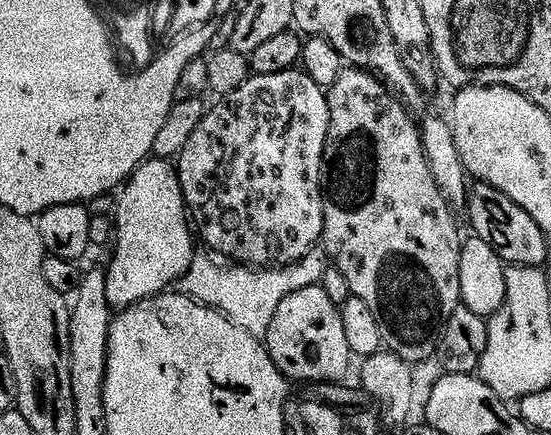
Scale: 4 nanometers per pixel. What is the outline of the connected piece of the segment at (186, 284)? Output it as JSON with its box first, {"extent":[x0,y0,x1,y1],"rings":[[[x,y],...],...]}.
{"extent":[177,247,329,339],"rings":[[[319,247],[312,249],[309,255],[305,255],[295,265],[278,267],[248,267],[238,263],[220,263],[207,257],[197,255],[193,259],[189,271],[177,282],[178,292],[186,293],[199,304],[215,309],[228,317],[234,325],[241,327],[241,331],[260,339],[266,338],[273,323],[273,315],[277,315],[277,307],[281,307],[289,295],[320,284],[329,268],[329,258]]]}

